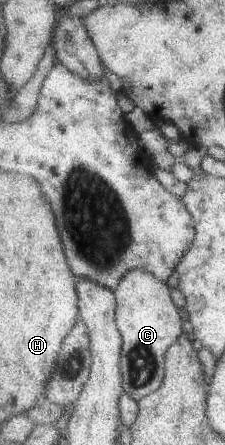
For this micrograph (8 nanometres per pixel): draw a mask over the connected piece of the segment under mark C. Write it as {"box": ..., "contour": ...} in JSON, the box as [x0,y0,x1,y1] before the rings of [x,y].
{"box":[114,269,183,402],"contour":[[[136,269],[128,272],[120,280],[120,286],[114,292],[117,299],[116,323],[124,336],[124,347],[121,357],[122,383],[124,392],[135,402],[139,402],[146,396],[152,395],[160,390],[164,384],[166,375],[166,359],[169,348],[171,348],[183,335],[181,330],[181,314],[179,308],[175,306],[169,286],[161,282],[153,274]]]}

